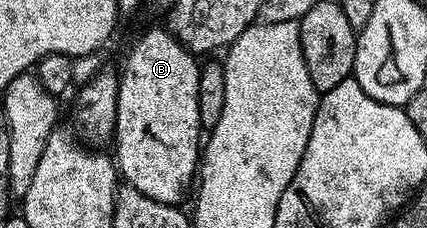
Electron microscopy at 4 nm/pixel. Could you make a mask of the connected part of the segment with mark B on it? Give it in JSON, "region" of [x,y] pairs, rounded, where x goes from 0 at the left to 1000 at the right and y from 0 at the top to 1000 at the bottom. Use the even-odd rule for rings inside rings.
{"region":[[[389,123],[344,132],[297,219],[288,307],[276,311],[274,526],[265,610],[265,693],[276,759],[295,811],[340,842],[370,886],[398,904],[426,890],[426,868],[450,829],[461,781],[461,732],[471,706],[471,557],[461,491],[461,368],[471,303],[459,241],[436,211]]]}

